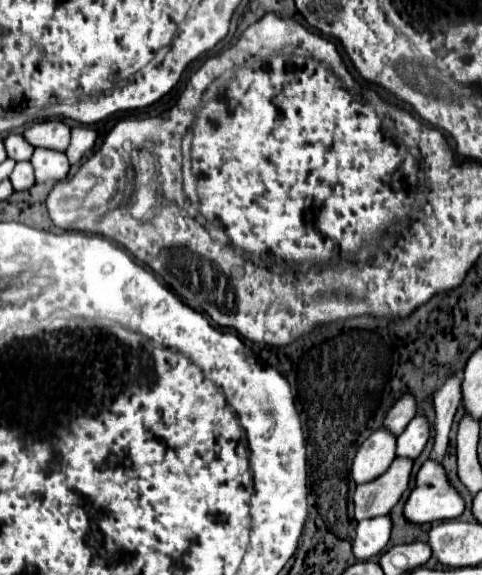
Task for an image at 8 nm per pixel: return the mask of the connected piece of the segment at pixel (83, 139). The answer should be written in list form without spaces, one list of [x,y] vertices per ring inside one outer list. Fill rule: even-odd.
[[[76,126],[76,128],[72,128],[72,140],[70,140],[70,146],[68,146],[68,150],[66,150],[68,162],[70,162],[70,164],[80,162],[82,156],[92,150],[94,140],[96,140],[96,132],[94,132],[92,128],[86,128],[86,126]]]

